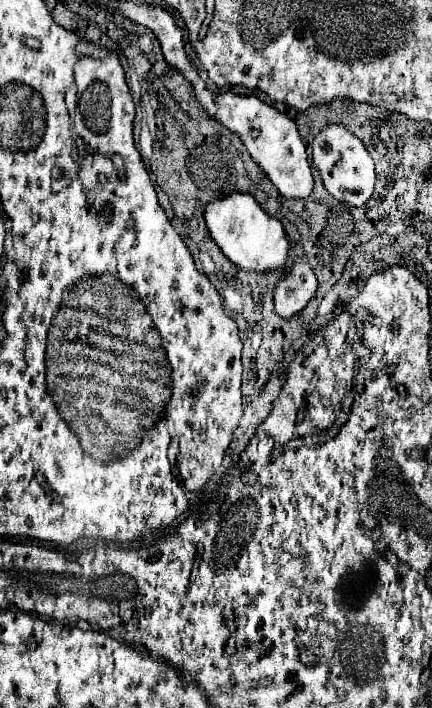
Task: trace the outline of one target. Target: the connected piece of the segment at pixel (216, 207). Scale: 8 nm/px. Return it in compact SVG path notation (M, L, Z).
M232 192L230 196L210 202L206 206L206 226L212 240L220 246L224 256L246 272L272 272L282 270L288 260L290 240L280 220L268 216L250 194Z

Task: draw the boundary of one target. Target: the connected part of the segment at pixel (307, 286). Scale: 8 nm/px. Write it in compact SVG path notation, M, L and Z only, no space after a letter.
M300 258L292 272L288 276L284 276L274 292L274 306L276 306L276 314L282 318L290 318L294 314L298 314L308 300L316 294L316 276L308 264L306 258Z

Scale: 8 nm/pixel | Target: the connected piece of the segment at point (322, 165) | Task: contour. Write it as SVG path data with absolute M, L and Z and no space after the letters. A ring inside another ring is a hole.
M328 124L316 134L312 149L313 164L320 170L328 192L340 192L340 202L346 204L366 204L366 200L370 200L376 182L374 160L360 138L356 138L344 124Z

